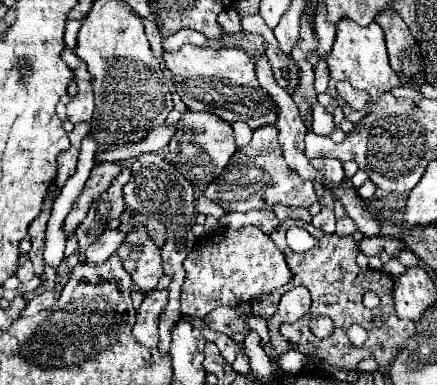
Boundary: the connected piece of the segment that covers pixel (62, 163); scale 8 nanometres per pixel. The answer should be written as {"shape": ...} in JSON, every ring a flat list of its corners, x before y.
{"shape":[[70,147,70,149,66,149,66,151,62,151,62,153,58,155,58,177,56,177,58,191,60,191,60,187,66,183,66,179,76,171,78,155,80,155,80,151,78,151,76,147]]}

